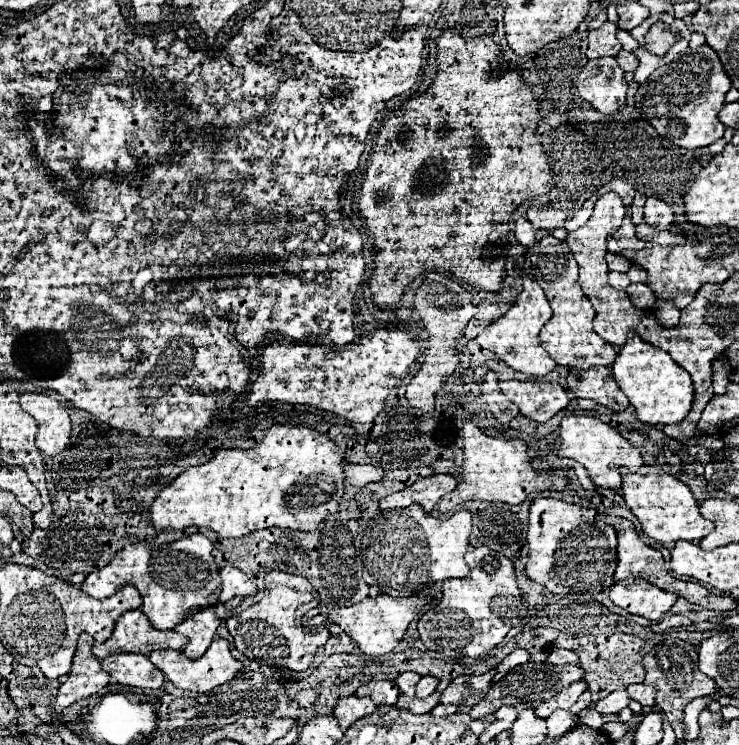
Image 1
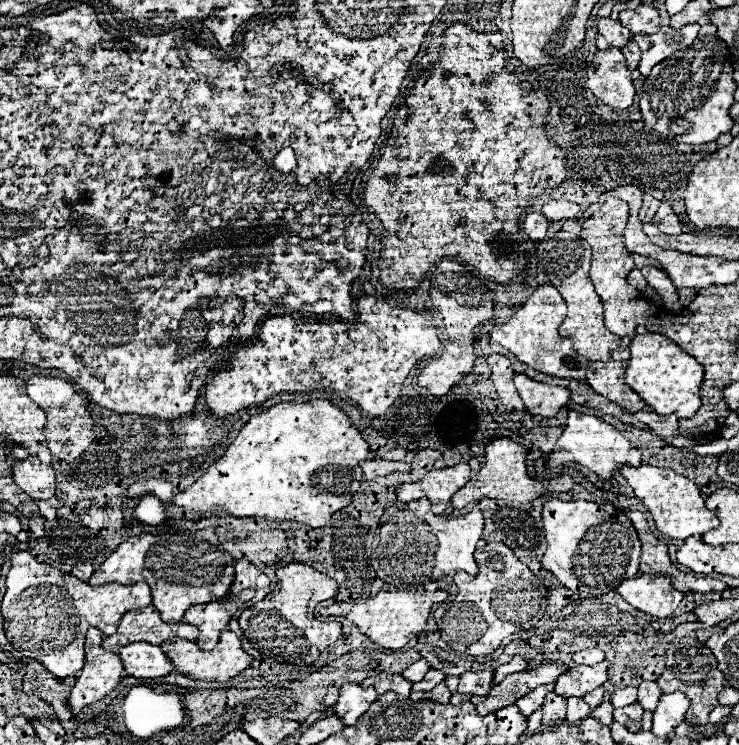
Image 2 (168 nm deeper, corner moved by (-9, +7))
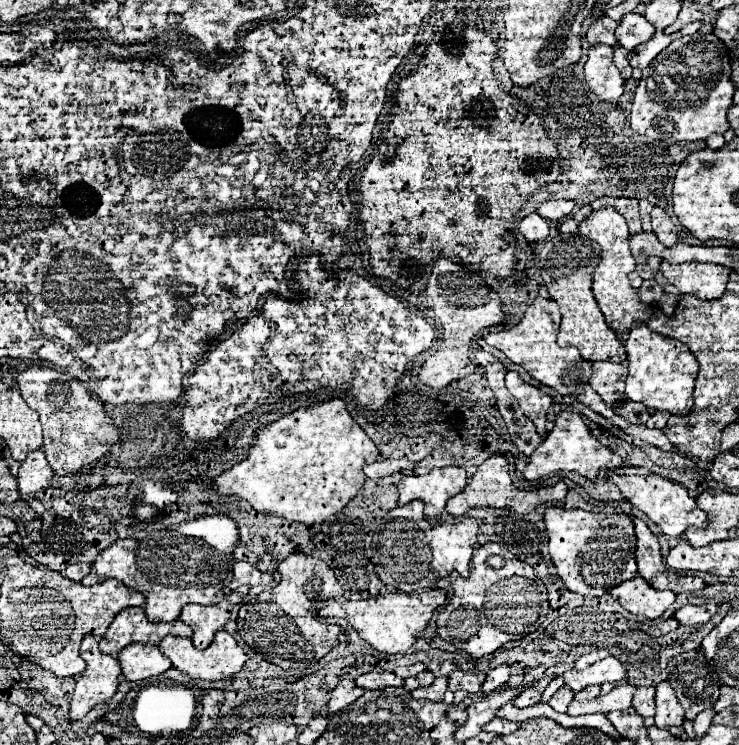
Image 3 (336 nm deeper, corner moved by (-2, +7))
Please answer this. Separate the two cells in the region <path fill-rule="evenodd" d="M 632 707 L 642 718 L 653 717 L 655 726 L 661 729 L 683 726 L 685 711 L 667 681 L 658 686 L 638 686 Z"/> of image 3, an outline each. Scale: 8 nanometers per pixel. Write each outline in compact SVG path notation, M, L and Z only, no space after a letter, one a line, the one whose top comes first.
M667 681L655 686L655 726L661 729L683 726L685 711Z
M636 687L634 699L632 699L632 707L644 719L653 717L655 715L655 687Z

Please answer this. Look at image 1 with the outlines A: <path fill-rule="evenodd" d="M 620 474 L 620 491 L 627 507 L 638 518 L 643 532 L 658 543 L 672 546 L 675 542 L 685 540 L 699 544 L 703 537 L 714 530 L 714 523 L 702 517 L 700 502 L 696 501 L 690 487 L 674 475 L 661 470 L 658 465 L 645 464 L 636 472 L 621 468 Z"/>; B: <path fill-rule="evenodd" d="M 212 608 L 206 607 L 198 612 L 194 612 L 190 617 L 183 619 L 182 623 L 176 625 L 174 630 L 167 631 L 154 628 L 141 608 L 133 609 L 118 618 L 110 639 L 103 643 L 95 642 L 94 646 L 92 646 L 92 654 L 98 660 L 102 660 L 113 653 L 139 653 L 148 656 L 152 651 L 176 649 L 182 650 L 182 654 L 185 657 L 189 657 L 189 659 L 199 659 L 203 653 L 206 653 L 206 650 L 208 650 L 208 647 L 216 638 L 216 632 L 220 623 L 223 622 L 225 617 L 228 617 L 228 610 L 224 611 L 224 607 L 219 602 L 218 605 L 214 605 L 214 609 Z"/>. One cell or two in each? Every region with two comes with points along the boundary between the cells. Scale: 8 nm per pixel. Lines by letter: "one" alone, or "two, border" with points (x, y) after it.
A: one
B: two, border (173, 630), (183, 634), (188, 639), (182, 650)

